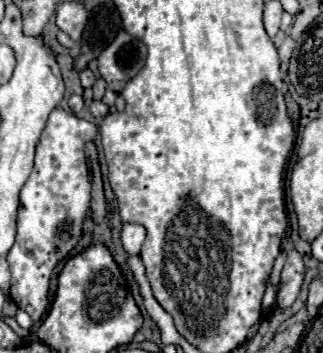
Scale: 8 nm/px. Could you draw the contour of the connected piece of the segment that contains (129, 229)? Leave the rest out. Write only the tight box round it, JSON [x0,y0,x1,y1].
[122,224,146,256]

